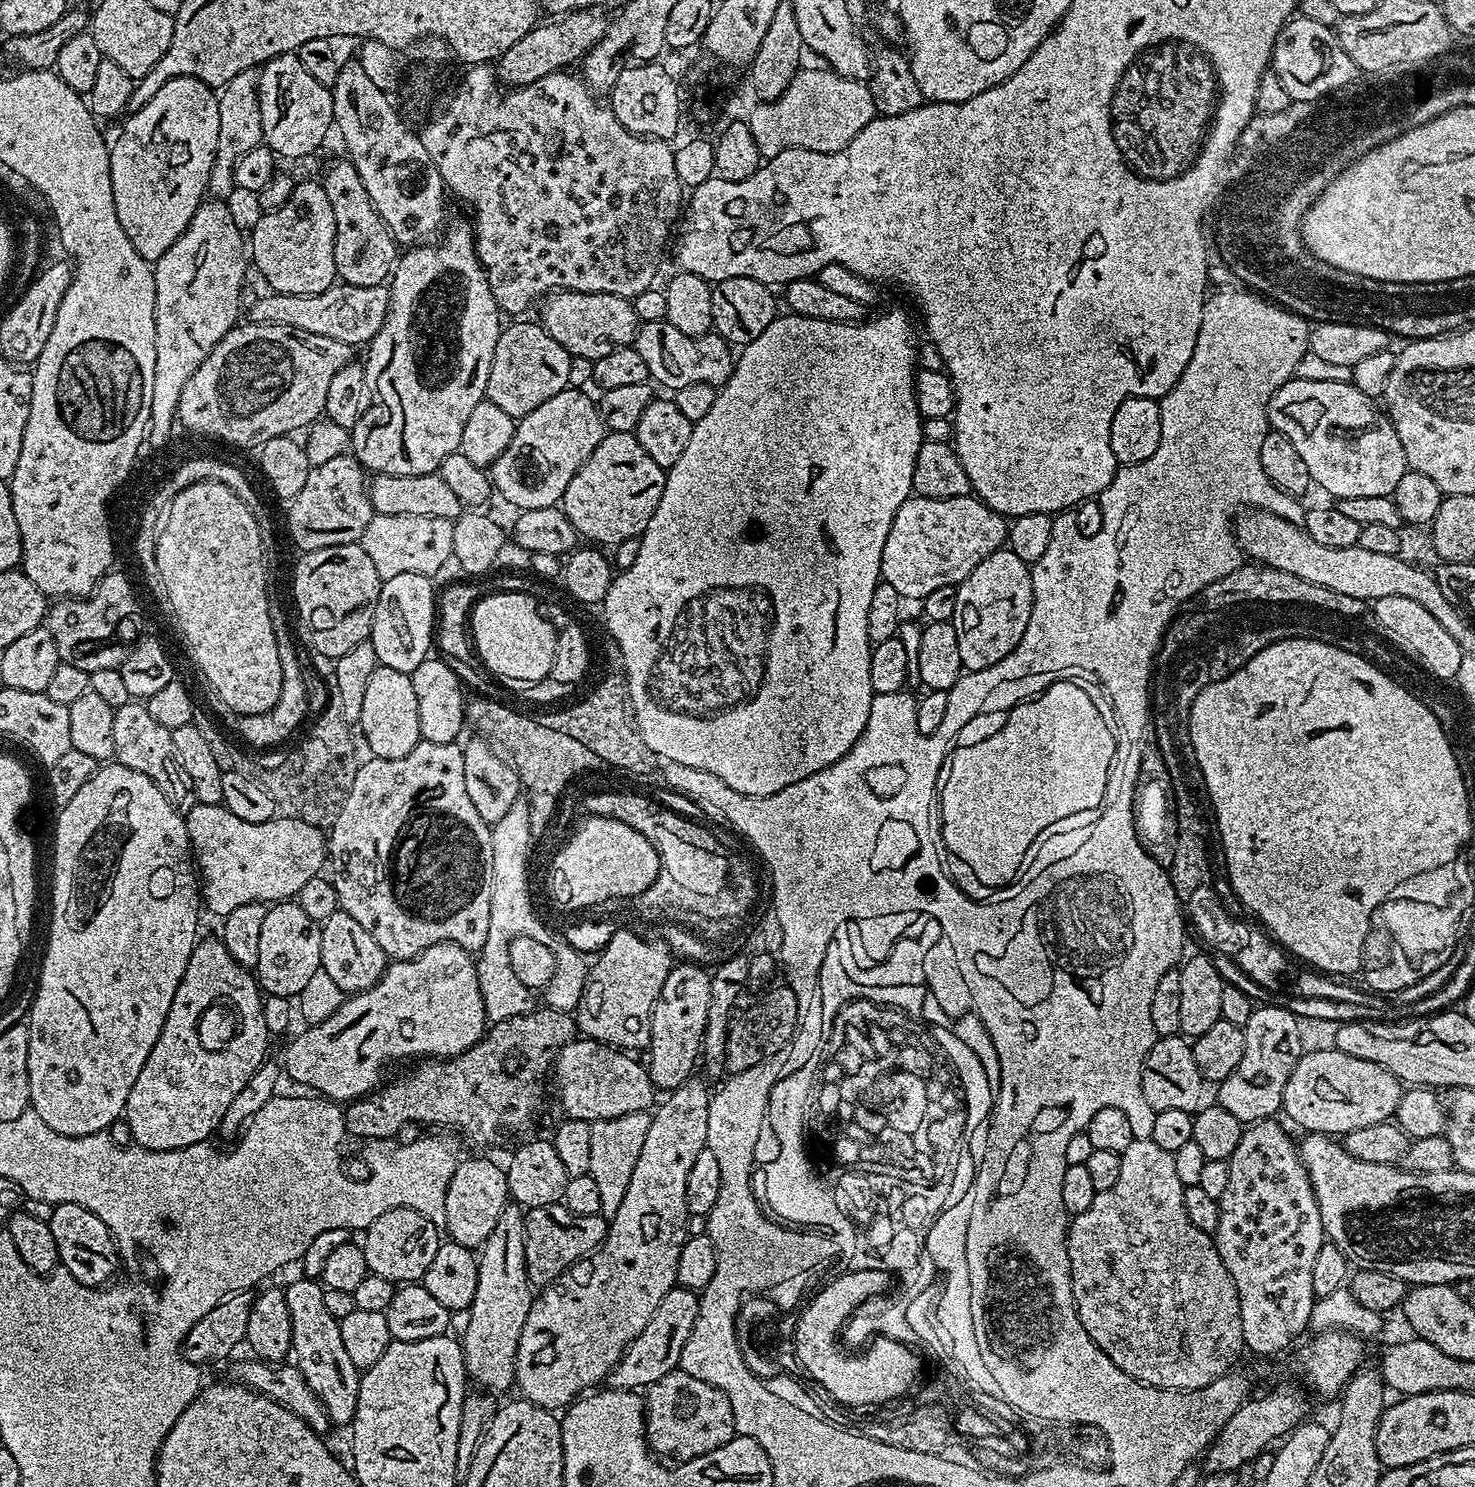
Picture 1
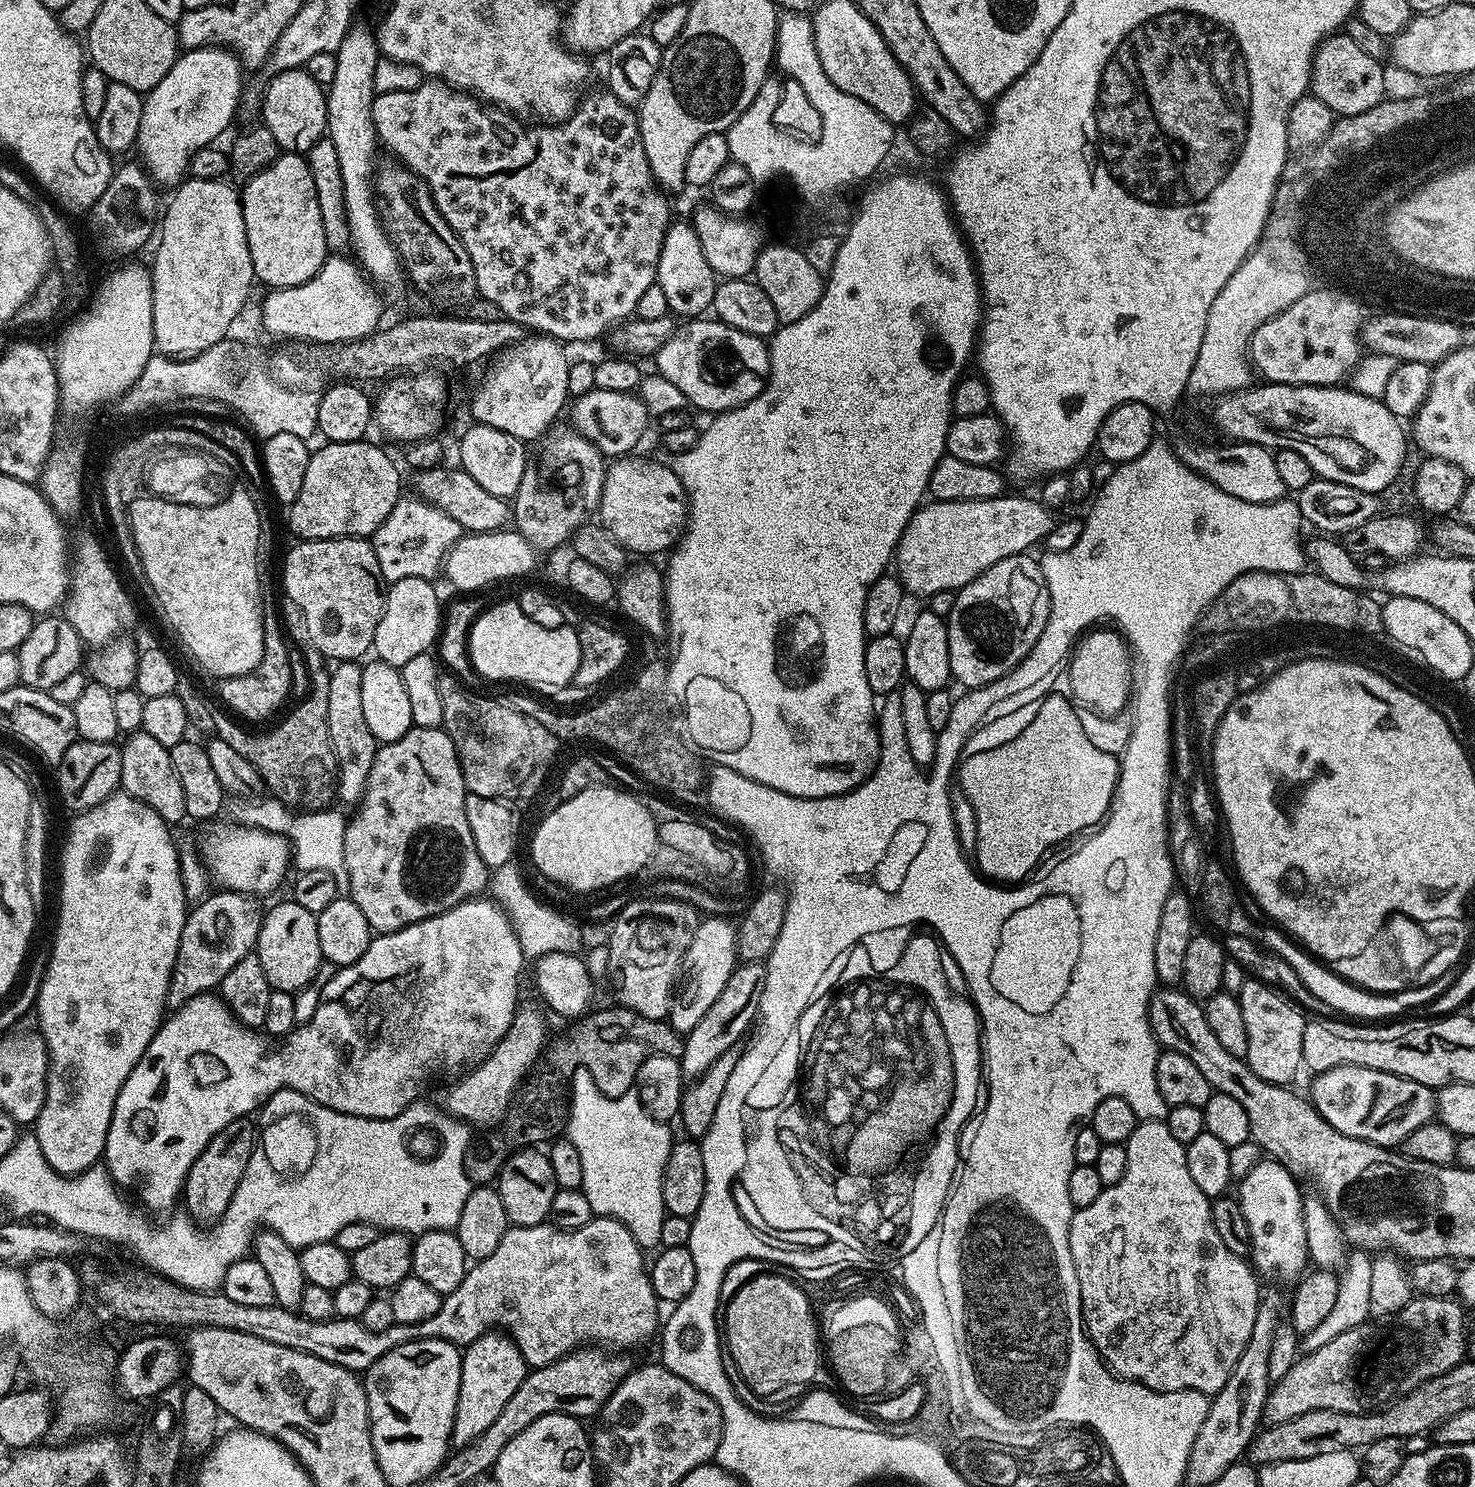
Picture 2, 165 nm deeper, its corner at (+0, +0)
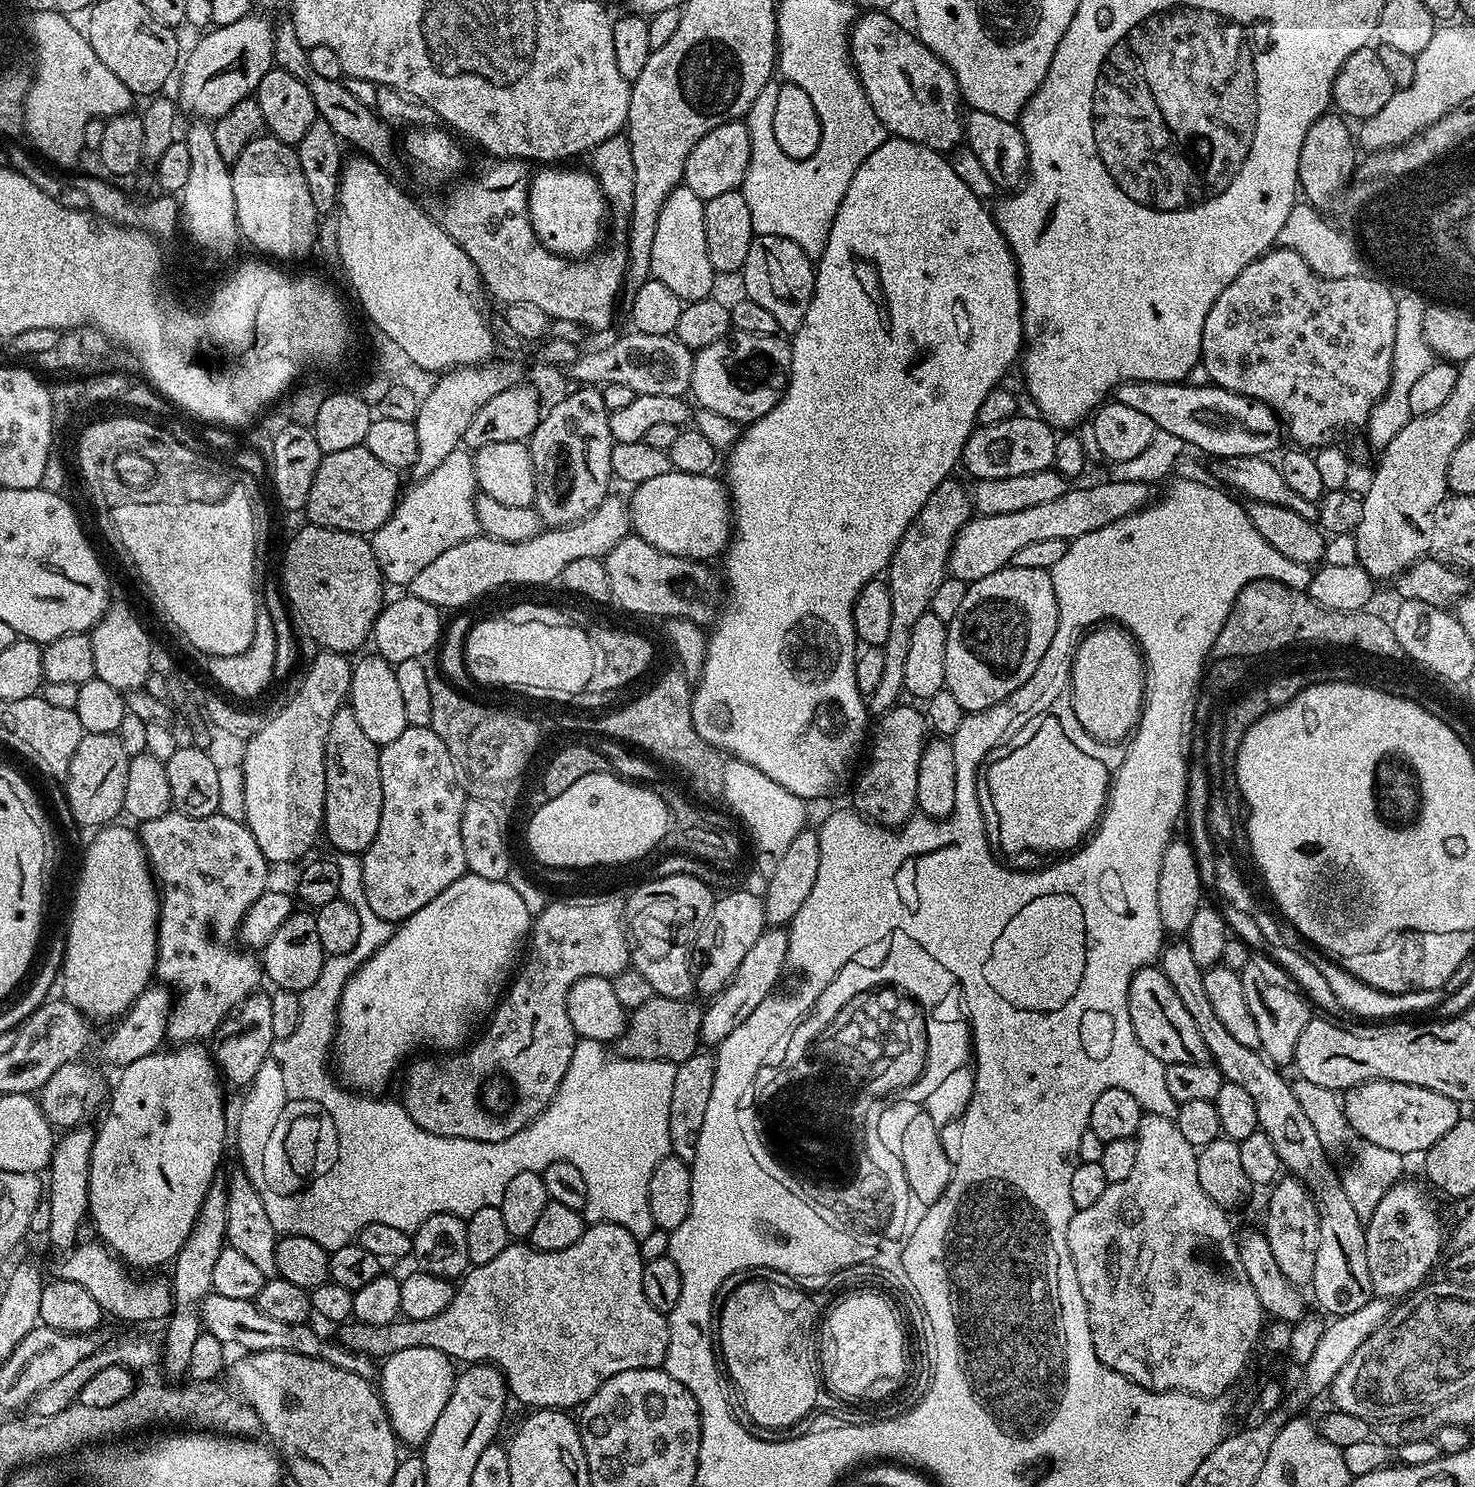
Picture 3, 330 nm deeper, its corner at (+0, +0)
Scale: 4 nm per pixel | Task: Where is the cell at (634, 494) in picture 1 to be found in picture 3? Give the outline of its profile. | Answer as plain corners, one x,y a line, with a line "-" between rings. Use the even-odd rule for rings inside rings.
673,470
635,485
628,500
631,531
650,542
650,546
678,558
701,562
712,562
715,556
717,559
728,547
734,529
729,489
714,477

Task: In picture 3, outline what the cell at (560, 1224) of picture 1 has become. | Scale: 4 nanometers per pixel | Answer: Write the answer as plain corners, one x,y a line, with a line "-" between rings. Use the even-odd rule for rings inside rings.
589,1223
584,1229
582,1238
578,1238
578,1242
574,1242
574,1246
566,1246
566,1250
543,1252
533,1248
531,1243
528,1242
509,1242
506,1250
502,1250
502,1254
498,1254
498,1258
494,1258
494,1262
486,1262
485,1264
469,1267
459,1283
455,1285
450,1306
446,1306
446,1310
442,1310
442,1314
434,1314
434,1318
422,1318
421,1320
405,1320
401,1318
386,1326
345,1322
339,1325
338,1332
340,1332
340,1336
338,1335
338,1340
344,1347
349,1348
351,1352
360,1352
364,1356
373,1358
387,1358
398,1354
398,1350
433,1348
442,1354
451,1356
453,1361
460,1362
460,1360
464,1360
463,1363
465,1365
491,1364
493,1368
498,1368
500,1373
503,1374
509,1393
515,1399
517,1396
522,1403
529,1404
529,1409
576,1410
600,1389
602,1382
614,1378
614,1374
622,1374
626,1370
658,1368
663,1365
666,1358
666,1350
668,1349
668,1317
665,1313
659,1312
654,1306
650,1306
650,1302
642,1290
644,1261
640,1253
640,1241
635,1240
625,1228
617,1224

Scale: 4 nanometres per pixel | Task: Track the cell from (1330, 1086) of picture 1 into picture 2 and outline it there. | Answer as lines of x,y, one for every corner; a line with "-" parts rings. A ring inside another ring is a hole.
1334,1066
1325,1072
1315,1073
1311,1079
1310,1099
1323,1120
1350,1138
1365,1140
1383,1148
1395,1149
1403,1145
1404,1139
1414,1134
1418,1126
1433,1119
1436,1110
1433,1089
1422,1082
1366,1066

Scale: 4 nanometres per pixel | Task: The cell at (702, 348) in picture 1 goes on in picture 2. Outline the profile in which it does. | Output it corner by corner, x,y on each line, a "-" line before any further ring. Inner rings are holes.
692,318
681,323
656,351
654,363
655,371
674,382
693,409
701,408
707,414
728,412
758,398
770,374
768,344
715,318

